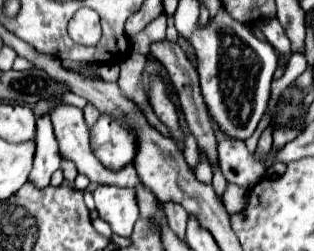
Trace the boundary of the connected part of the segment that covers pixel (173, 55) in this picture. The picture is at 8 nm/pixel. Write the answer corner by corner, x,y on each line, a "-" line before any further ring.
164,39
164,41
152,43
152,47
150,47
150,49
152,49
152,53
156,55
156,59
158,59
158,61
160,61
160,63
166,67
166,71
168,71
168,75
170,75
172,83
174,83
174,85
176,85
176,89
178,89
180,103
182,103
182,111
184,111
184,117
186,117
188,129
190,129
190,133
196,137
196,141
198,141
200,149
204,151
204,155
208,157
208,161
210,161
210,165
212,165
212,171
214,171
214,181
212,181
212,187
216,189
216,195
218,195
218,199
222,201
222,195
224,195
224,191
226,191
226,187
228,187
228,181
224,179
224,175
220,173
220,167
218,167
216,131
214,131
214,127
212,127
210,119
208,119
208,111
206,111
206,105
204,105
204,101
202,101
200,83
198,83
198,73
196,73
194,65
188,61
186,53
182,51
182,47
180,47
178,43

